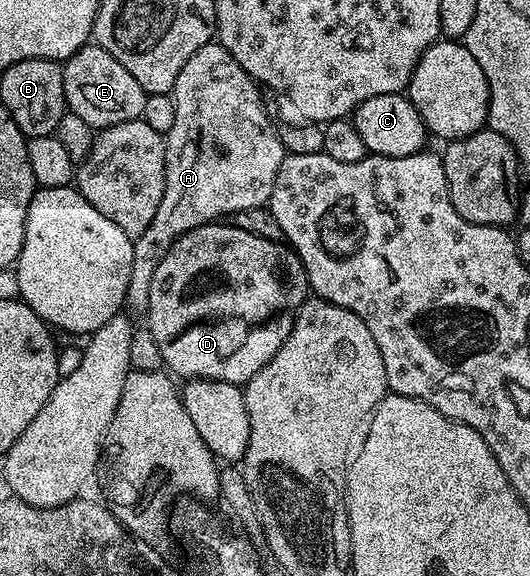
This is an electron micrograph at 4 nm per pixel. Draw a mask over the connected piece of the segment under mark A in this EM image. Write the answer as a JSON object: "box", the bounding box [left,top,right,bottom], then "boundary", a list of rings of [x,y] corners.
{"box":[125,41,287,316],"boundary":[[[217,41],[202,46],[178,73],[172,91],[176,120],[164,138],[165,192],[162,193],[161,205],[157,205],[153,221],[149,221],[149,229],[133,239],[133,269],[125,304],[132,316],[146,316],[153,273],[157,273],[157,265],[161,265],[165,253],[169,253],[171,246],[184,233],[231,217],[227,215],[235,215],[238,211],[255,211],[258,207],[268,206],[277,171],[287,152],[280,141],[278,128],[269,119],[260,92],[262,90],[252,76],[245,73],[233,55]]]}

